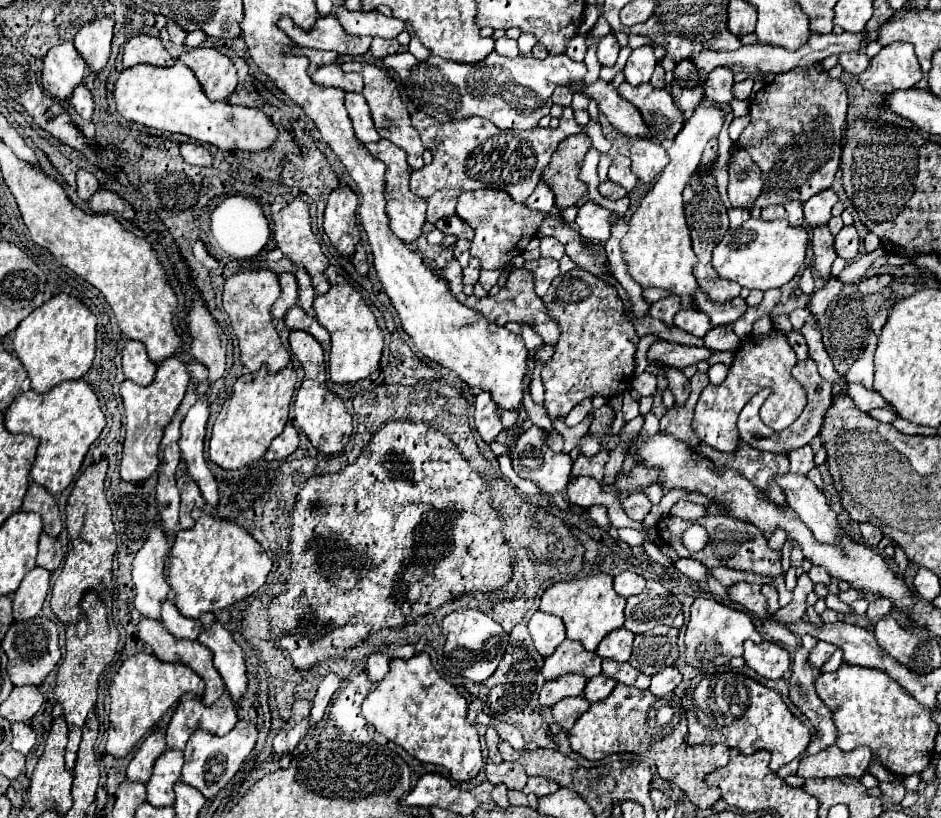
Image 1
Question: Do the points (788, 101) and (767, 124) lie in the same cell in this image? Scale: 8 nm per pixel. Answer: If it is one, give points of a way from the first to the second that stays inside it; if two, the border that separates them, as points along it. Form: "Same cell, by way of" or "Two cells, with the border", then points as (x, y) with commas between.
Same cell, by way of (774, 109)

